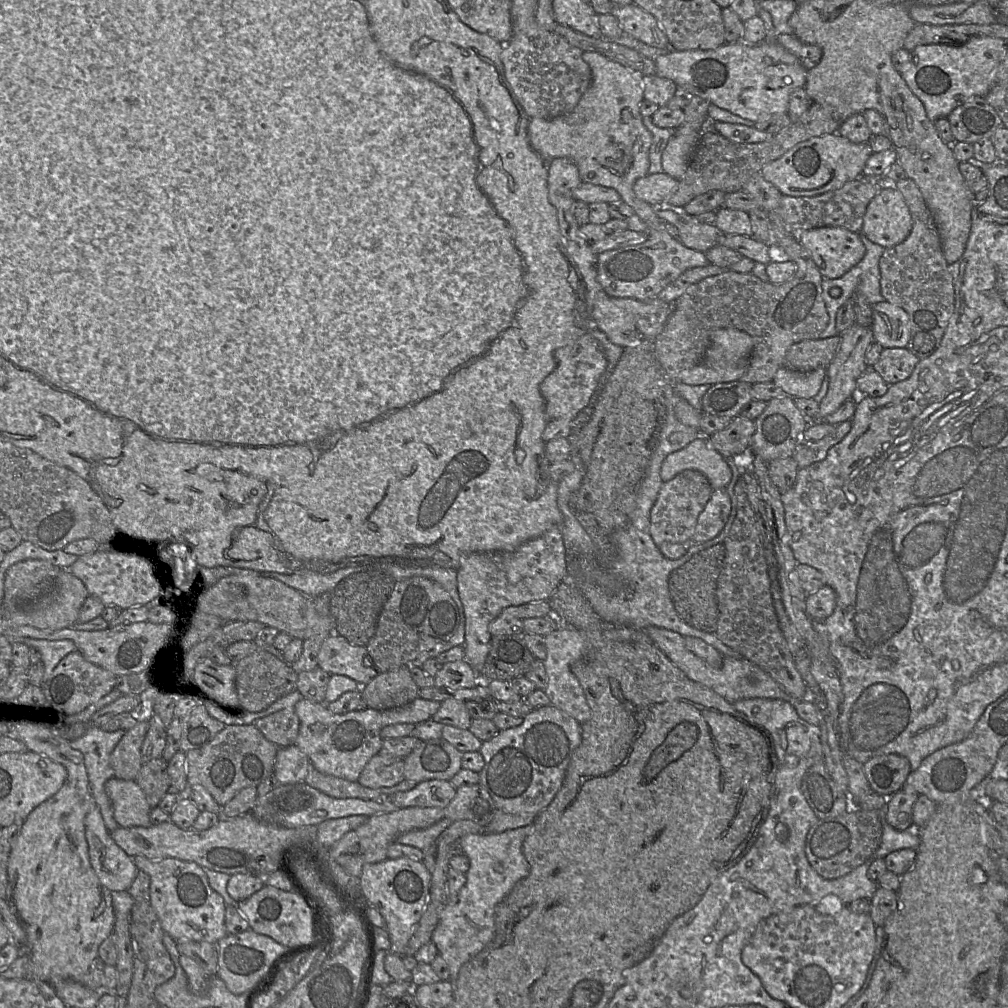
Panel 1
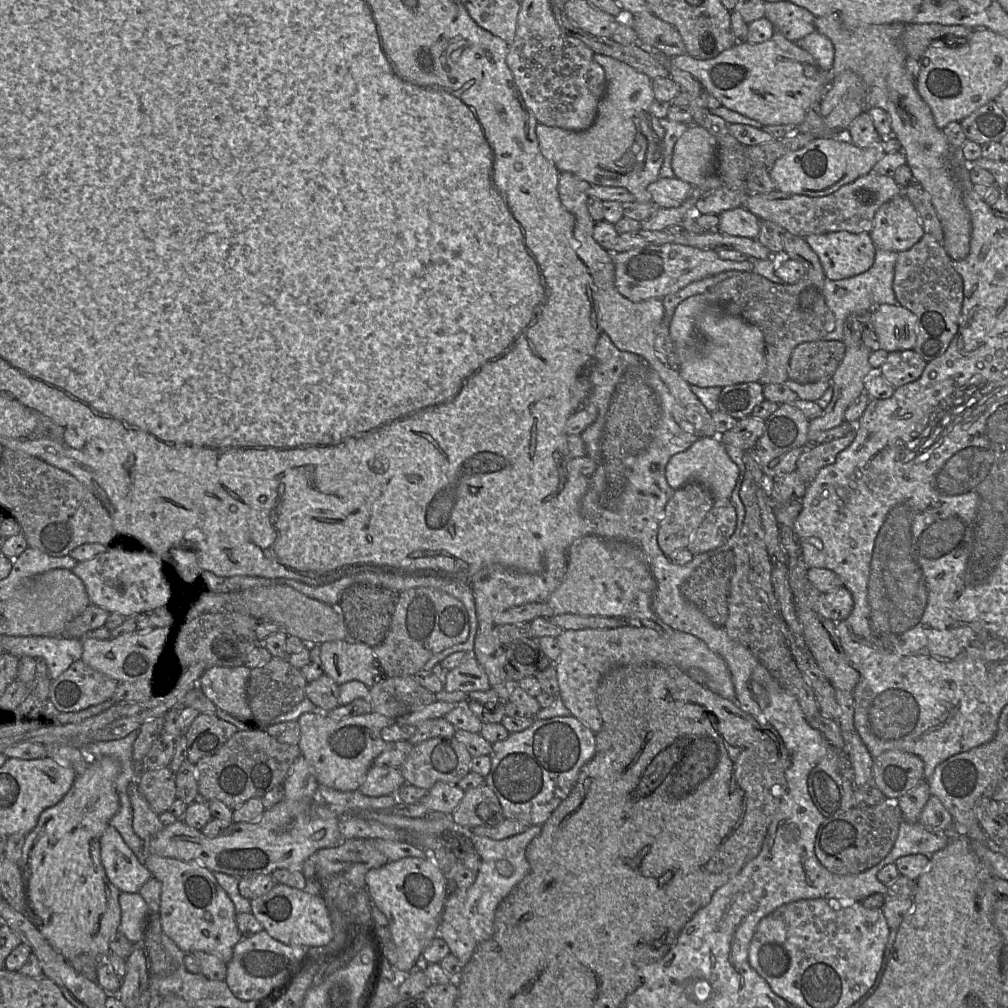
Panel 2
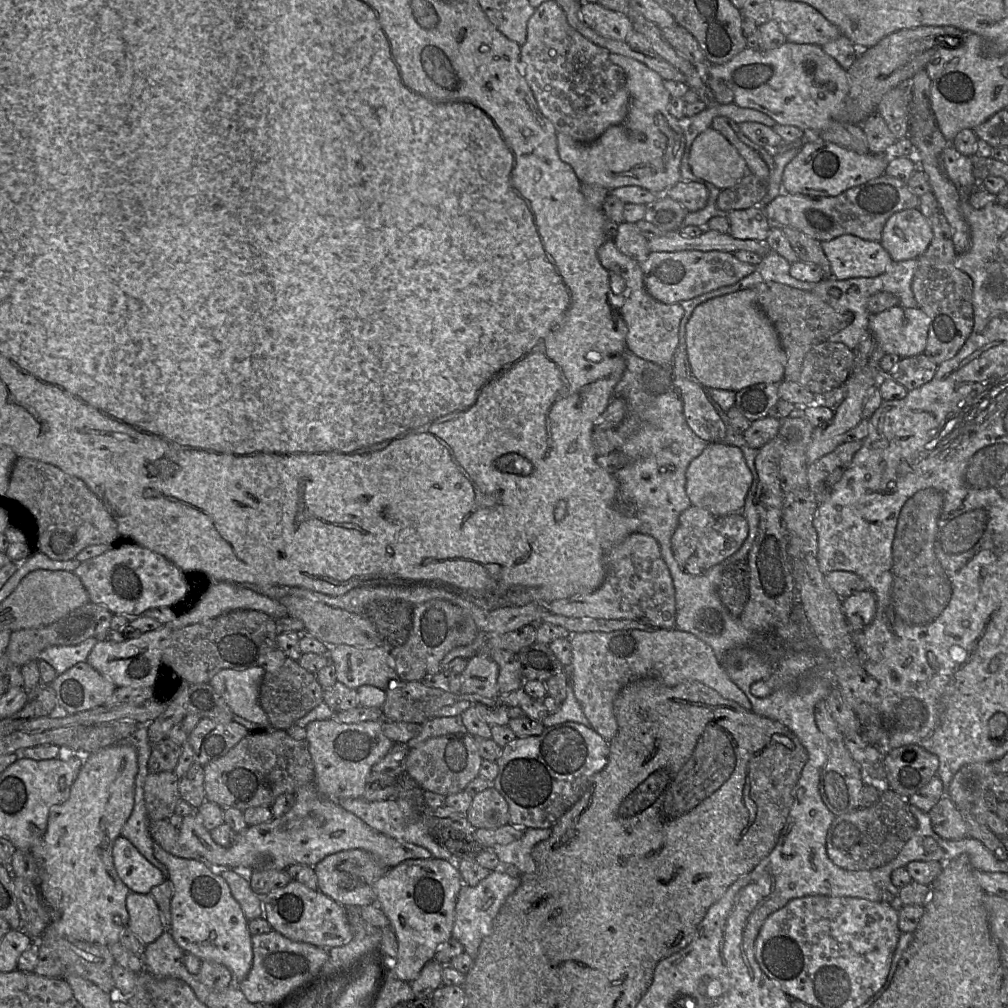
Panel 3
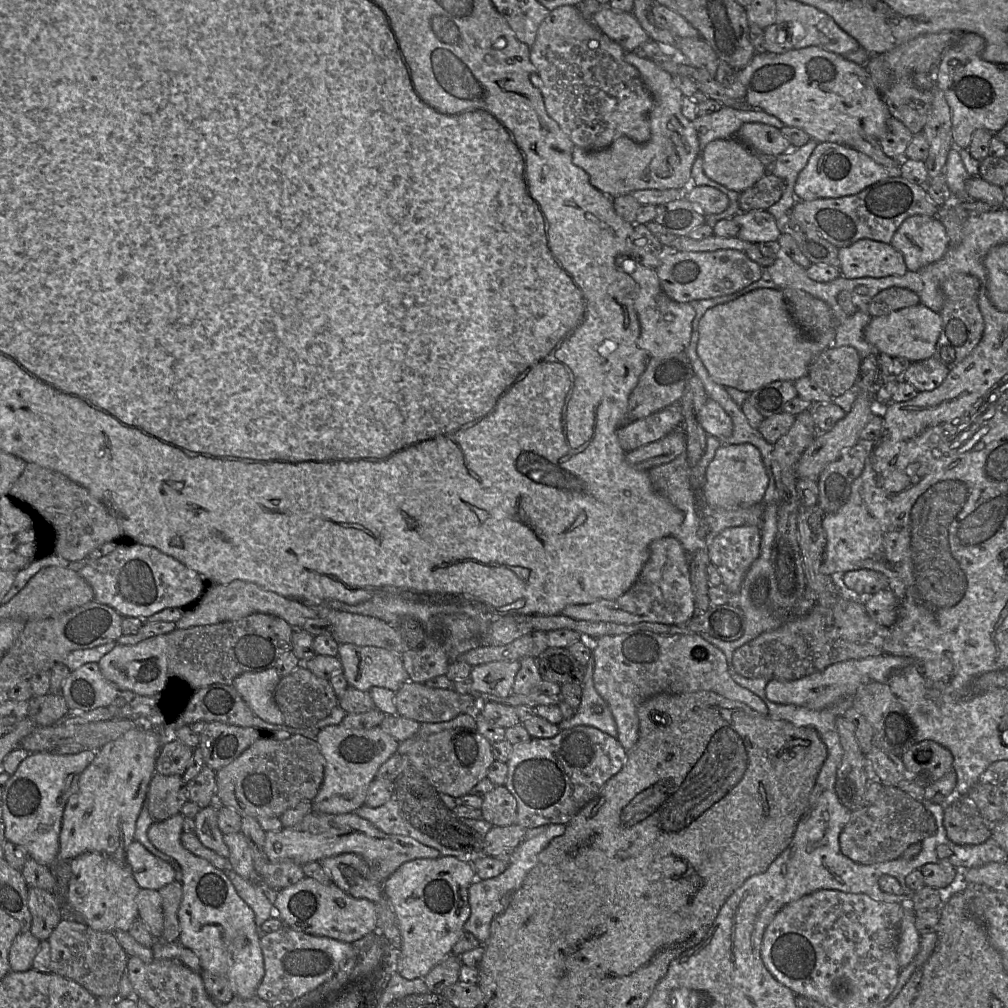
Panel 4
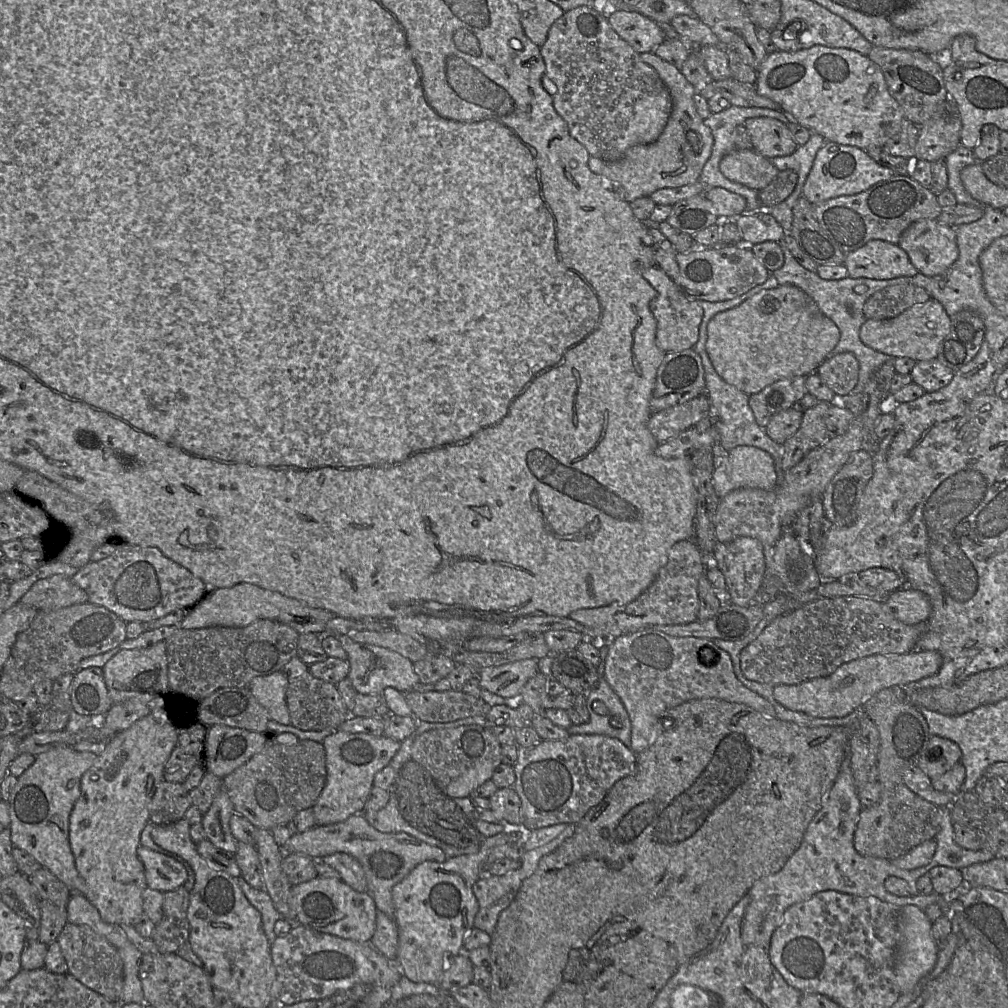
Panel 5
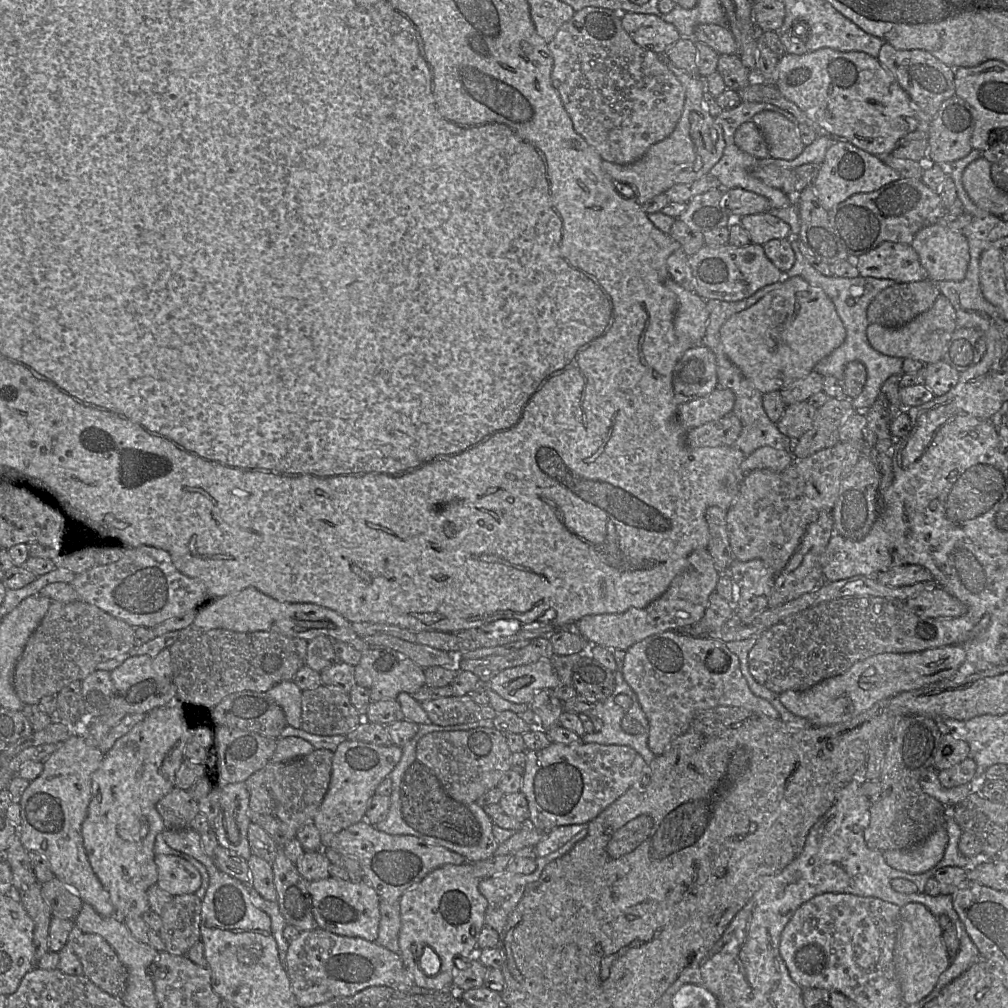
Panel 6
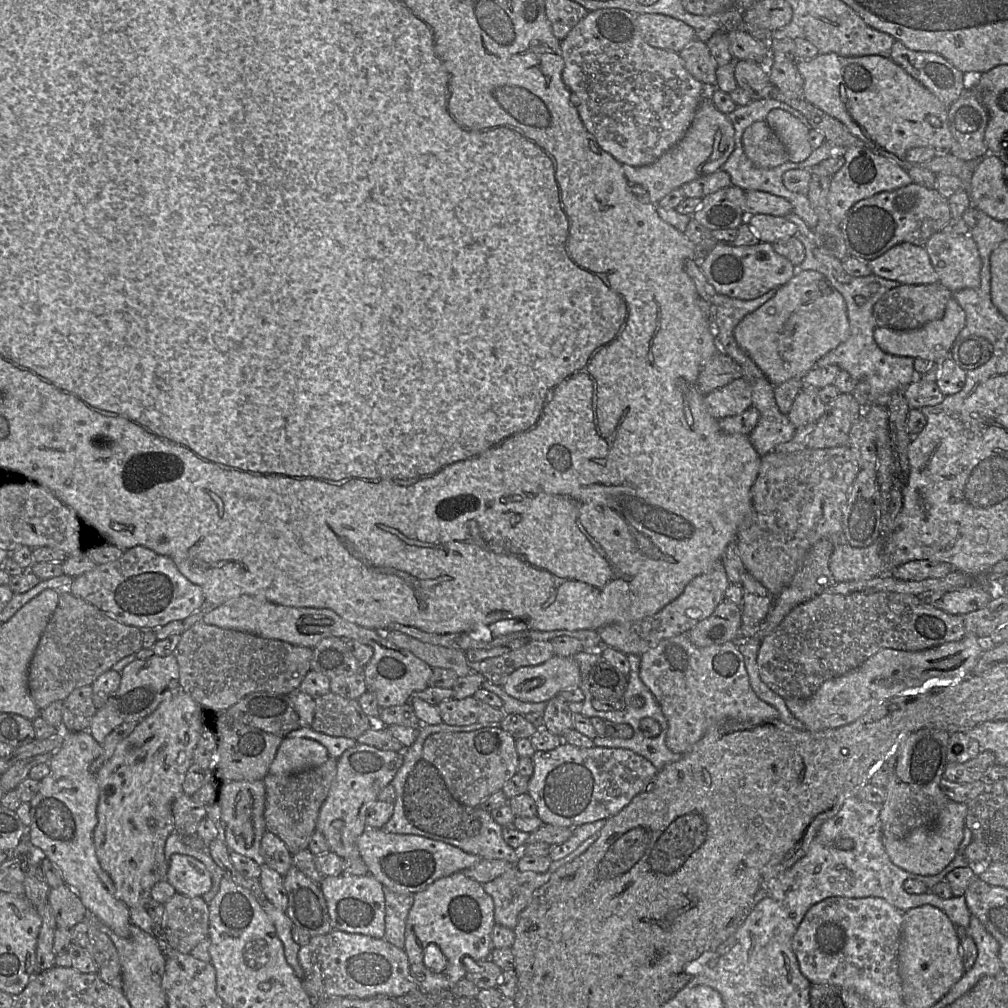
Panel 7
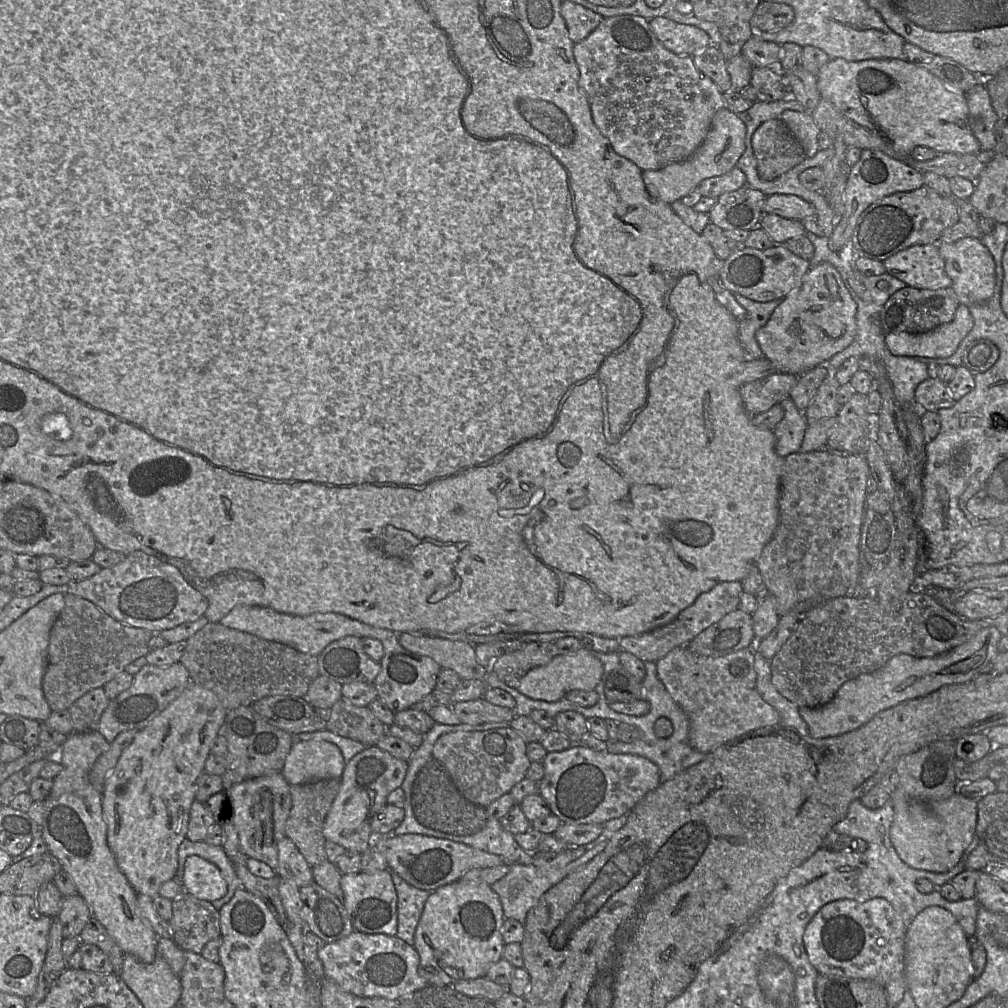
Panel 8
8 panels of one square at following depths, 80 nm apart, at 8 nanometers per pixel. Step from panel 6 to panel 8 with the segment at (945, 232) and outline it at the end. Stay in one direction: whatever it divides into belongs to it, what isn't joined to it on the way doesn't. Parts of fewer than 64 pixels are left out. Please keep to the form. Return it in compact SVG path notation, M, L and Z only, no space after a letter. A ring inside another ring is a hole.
M968 236L956 242L939 241L937 244L945 262L945 271L953 282L952 289L960 303L968 307L990 300L995 292L996 263L981 240Z

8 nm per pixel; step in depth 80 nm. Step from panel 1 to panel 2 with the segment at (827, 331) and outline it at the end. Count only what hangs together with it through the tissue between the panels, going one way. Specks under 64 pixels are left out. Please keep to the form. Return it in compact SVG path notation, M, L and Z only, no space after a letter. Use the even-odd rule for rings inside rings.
M876 250L875 260L869 270L864 273L840 279L831 280L825 278L823 285L823 295L825 303L835 316L835 328L826 333L824 340L841 340L843 341L843 326L845 319L854 313L859 313L871 309L881 304L898 304L893 290L893 281L895 276L895 265L898 252ZM838 290L843 292L839 294Z

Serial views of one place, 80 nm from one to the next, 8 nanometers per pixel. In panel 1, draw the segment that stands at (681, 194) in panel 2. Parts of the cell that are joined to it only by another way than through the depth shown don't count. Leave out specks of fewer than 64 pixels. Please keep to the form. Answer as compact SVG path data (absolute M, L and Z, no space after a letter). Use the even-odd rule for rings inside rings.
M664 173L648 174L634 183L633 191L638 199L656 207L663 205L678 185L678 180Z

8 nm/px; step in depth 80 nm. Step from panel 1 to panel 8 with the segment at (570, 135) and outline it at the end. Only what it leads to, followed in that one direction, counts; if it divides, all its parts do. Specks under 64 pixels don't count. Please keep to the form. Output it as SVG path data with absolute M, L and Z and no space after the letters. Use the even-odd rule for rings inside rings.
M725 108L717 111L705 140L691 157L658 170L642 171L642 179L649 195L655 200L671 204L694 191L703 180L727 173L736 167L744 153L745 138L746 126L738 115Z

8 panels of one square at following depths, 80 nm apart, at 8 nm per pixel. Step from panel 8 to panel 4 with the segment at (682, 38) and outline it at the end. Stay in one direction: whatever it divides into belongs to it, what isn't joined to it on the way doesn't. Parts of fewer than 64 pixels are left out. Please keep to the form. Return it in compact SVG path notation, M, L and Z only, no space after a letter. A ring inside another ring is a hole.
M603 7L589 19L602 33L619 43L626 52L634 52L650 40L631 12Z

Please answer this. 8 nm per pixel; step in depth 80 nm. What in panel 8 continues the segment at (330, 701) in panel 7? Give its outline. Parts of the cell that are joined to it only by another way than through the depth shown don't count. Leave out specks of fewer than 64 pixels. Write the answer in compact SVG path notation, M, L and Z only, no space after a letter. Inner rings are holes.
M341 698L328 711L326 730L356 740L365 747L376 746L386 726L368 707L359 707Z

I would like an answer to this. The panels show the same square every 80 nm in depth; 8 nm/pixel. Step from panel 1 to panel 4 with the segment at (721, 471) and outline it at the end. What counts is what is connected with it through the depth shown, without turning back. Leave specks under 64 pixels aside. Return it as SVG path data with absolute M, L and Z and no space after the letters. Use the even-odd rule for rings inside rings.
M721 445L706 470L700 494L705 507L732 508L760 503L769 485L769 476L760 451L753 445Z

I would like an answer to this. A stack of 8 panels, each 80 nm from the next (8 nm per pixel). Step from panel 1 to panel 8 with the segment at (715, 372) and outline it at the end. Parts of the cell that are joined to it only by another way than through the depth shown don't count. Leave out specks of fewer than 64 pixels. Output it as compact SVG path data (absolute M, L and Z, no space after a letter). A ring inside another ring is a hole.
M829 262L811 267L801 285L781 299L755 338L777 371L794 375L828 361L848 347L857 334L857 304L838 270Z

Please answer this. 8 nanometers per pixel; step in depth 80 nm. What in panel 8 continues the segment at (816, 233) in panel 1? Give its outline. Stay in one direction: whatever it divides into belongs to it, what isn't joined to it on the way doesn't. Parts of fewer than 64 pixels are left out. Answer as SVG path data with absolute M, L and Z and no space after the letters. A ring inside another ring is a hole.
M938 244L914 245L883 261L886 273L919 289L952 288Z

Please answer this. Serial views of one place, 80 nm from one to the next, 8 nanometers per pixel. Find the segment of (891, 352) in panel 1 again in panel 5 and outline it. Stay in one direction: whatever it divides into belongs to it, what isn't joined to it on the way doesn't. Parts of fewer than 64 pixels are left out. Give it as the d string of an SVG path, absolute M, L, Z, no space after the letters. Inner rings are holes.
M934 359L918 361L910 376L913 383L921 386L926 392L936 392L952 381L955 372Z

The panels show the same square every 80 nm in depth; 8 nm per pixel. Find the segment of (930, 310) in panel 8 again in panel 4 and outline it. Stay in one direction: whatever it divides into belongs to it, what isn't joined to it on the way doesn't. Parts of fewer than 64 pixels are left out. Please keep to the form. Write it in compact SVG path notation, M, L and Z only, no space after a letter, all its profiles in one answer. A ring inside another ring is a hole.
M891 287L875 295L868 308L870 316L876 318L919 303L920 298L915 292L906 288Z

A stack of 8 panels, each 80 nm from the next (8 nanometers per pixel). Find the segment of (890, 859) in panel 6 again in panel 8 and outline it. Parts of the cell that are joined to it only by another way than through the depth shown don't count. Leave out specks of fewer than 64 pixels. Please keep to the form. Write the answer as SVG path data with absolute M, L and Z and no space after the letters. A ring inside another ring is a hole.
M900 787L891 795L894 817L890 840L898 856L909 867L935 873L952 869L976 837L978 800L959 793L942 801L922 803L906 796Z

